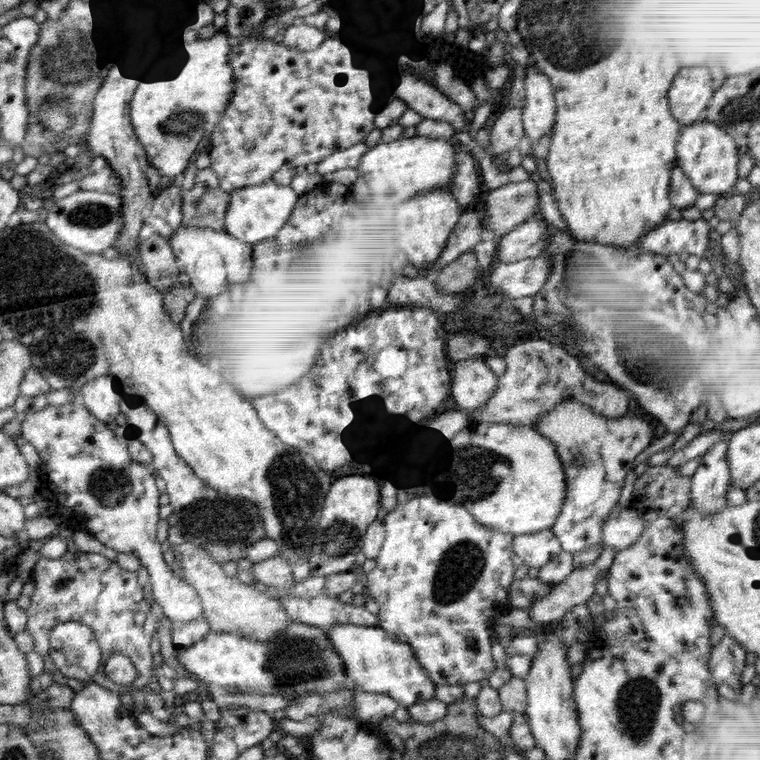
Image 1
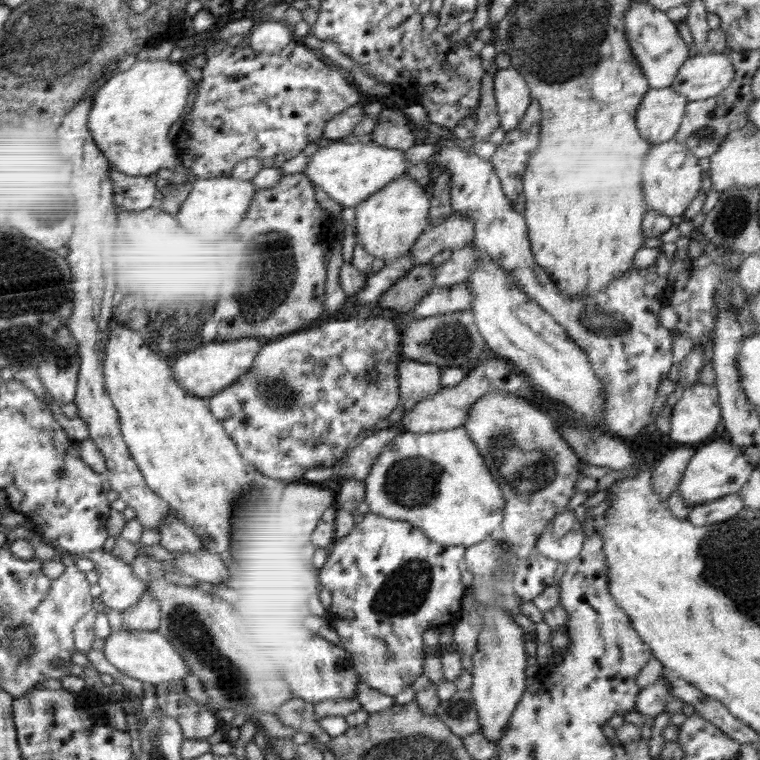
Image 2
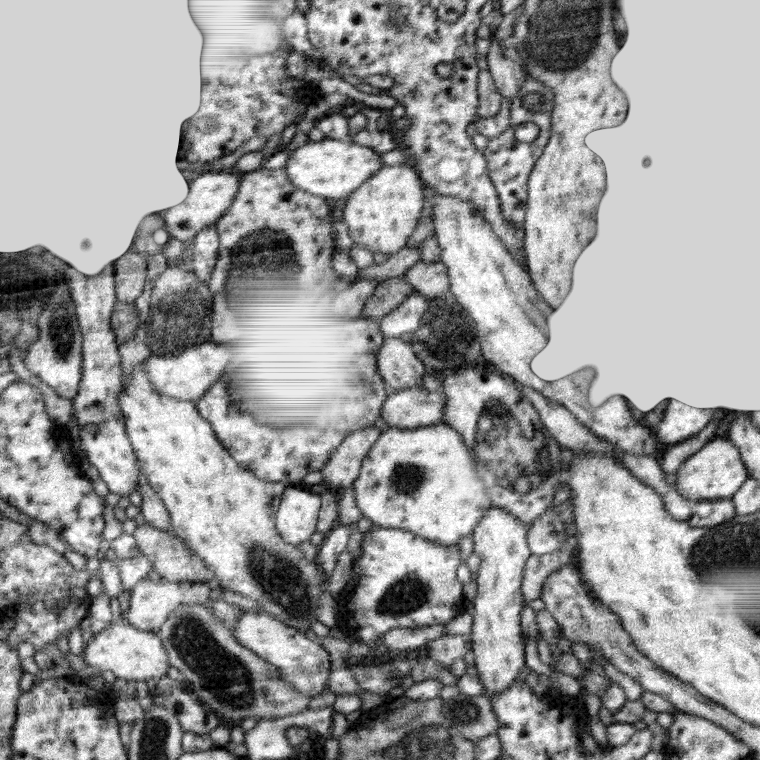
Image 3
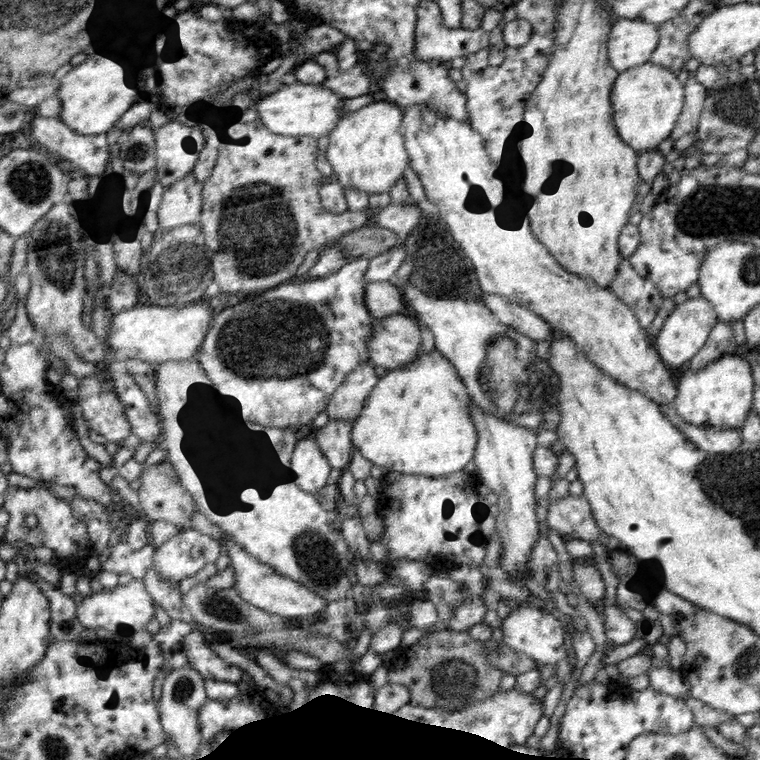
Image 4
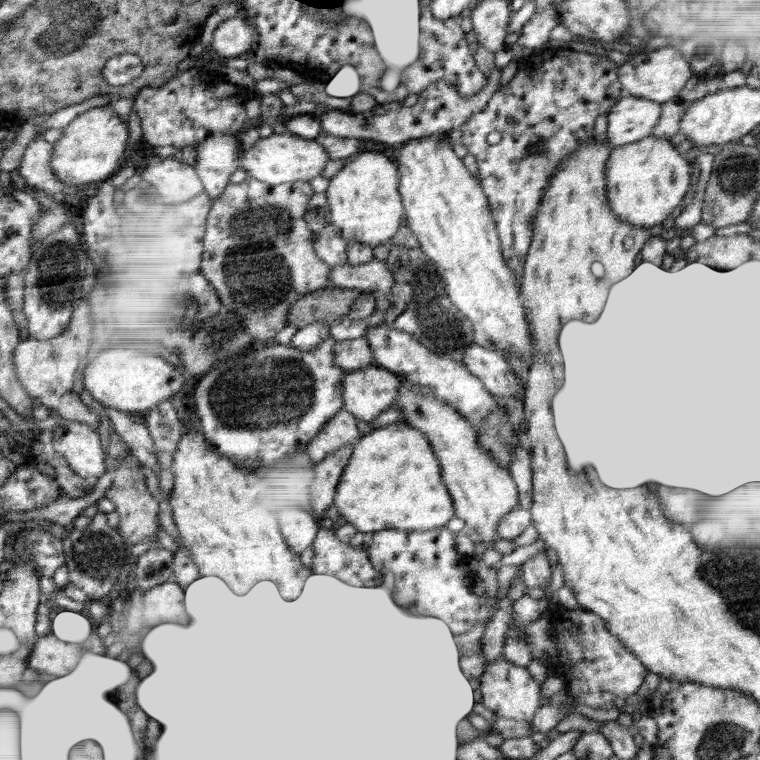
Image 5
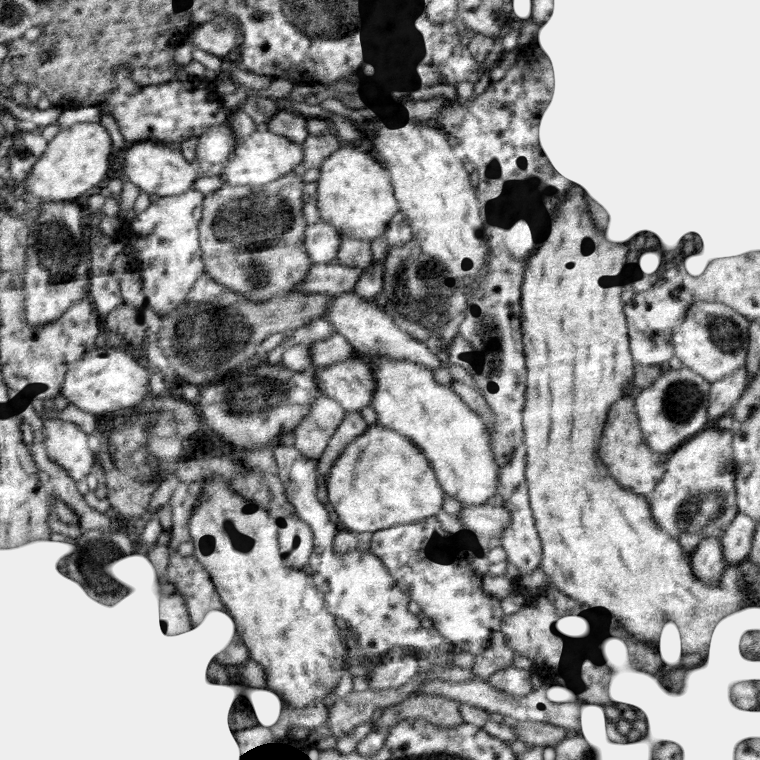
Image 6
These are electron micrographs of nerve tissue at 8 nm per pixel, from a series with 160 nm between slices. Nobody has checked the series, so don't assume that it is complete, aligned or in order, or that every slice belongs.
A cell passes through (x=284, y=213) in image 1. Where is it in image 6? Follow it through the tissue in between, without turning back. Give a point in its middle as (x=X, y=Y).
(x=152, y=167)

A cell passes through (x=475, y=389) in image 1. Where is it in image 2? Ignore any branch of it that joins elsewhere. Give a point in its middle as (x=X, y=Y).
(x=419, y=381)

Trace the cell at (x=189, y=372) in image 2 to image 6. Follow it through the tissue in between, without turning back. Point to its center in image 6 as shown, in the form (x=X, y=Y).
(x=109, y=381)

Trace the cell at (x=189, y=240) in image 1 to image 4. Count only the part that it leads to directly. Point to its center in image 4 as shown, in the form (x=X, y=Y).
(x=89, y=153)

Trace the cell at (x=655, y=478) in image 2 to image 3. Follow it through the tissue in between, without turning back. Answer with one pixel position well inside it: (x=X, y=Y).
(x=678, y=454)

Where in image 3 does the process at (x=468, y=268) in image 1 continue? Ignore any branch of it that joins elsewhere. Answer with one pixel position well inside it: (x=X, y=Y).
(x=389, y=294)

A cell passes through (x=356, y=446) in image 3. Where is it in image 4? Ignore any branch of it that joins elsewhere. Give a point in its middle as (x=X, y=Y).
(x=347, y=402)

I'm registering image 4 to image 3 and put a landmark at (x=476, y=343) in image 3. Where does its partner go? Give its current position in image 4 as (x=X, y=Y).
(x=477, y=279)

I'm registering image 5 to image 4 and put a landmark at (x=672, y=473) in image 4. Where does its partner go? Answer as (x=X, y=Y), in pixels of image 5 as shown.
(x=658, y=549)

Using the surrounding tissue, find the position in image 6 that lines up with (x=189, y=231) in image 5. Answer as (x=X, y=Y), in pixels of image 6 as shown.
(x=189, y=231)

